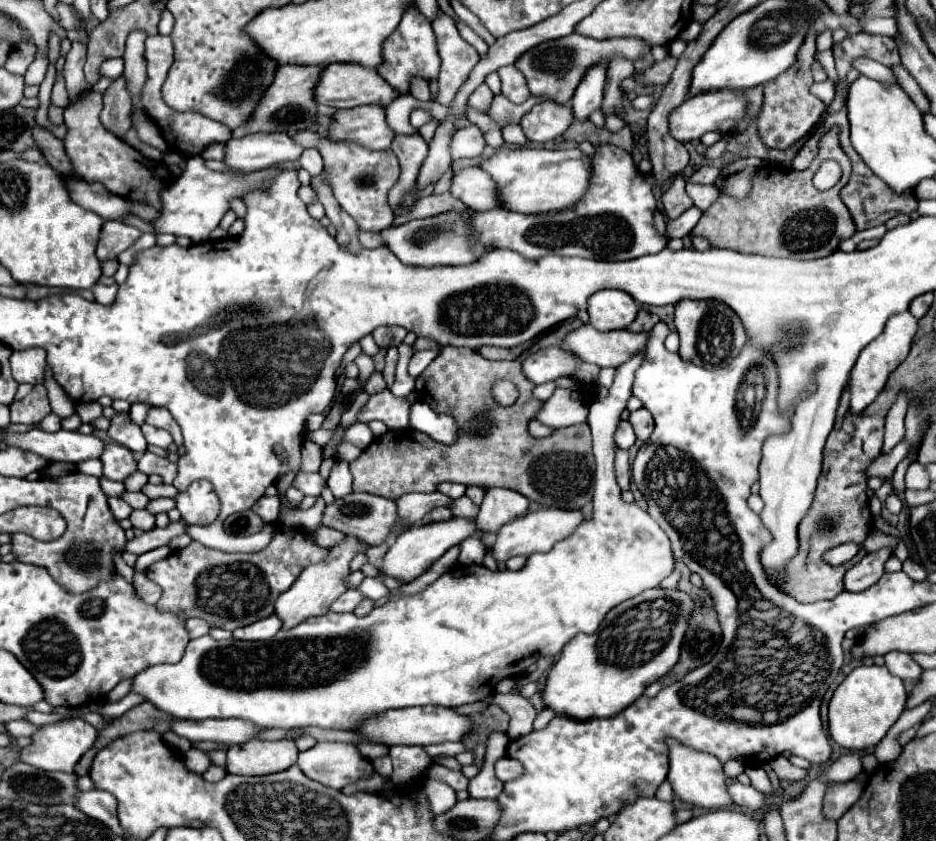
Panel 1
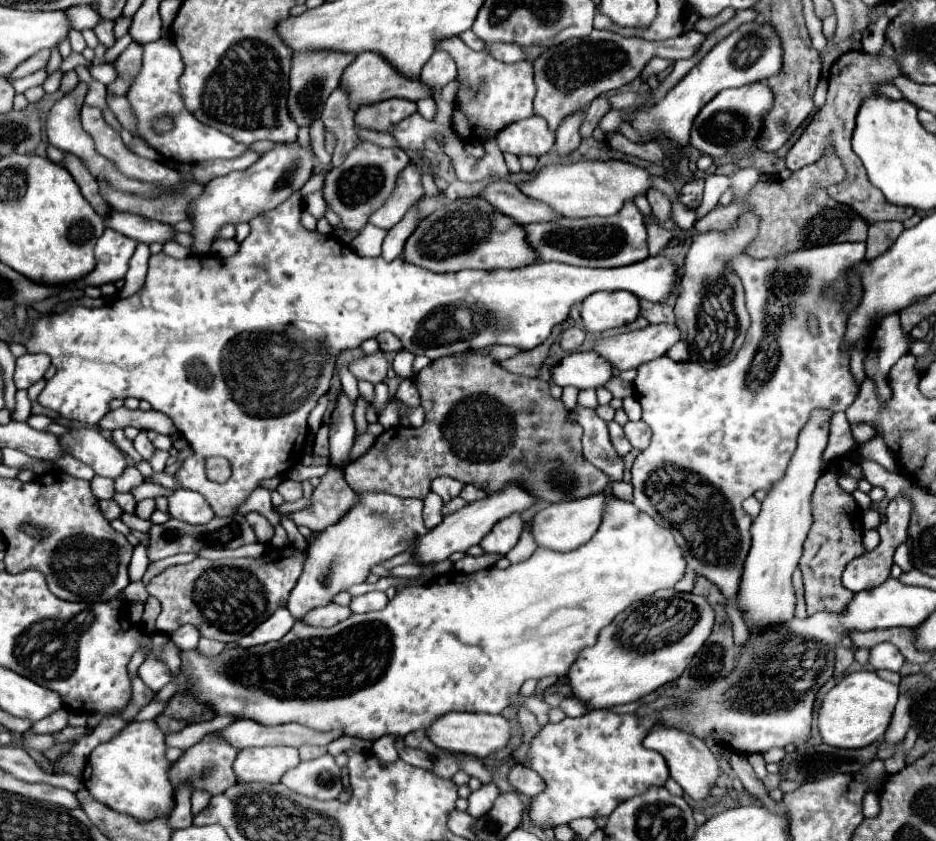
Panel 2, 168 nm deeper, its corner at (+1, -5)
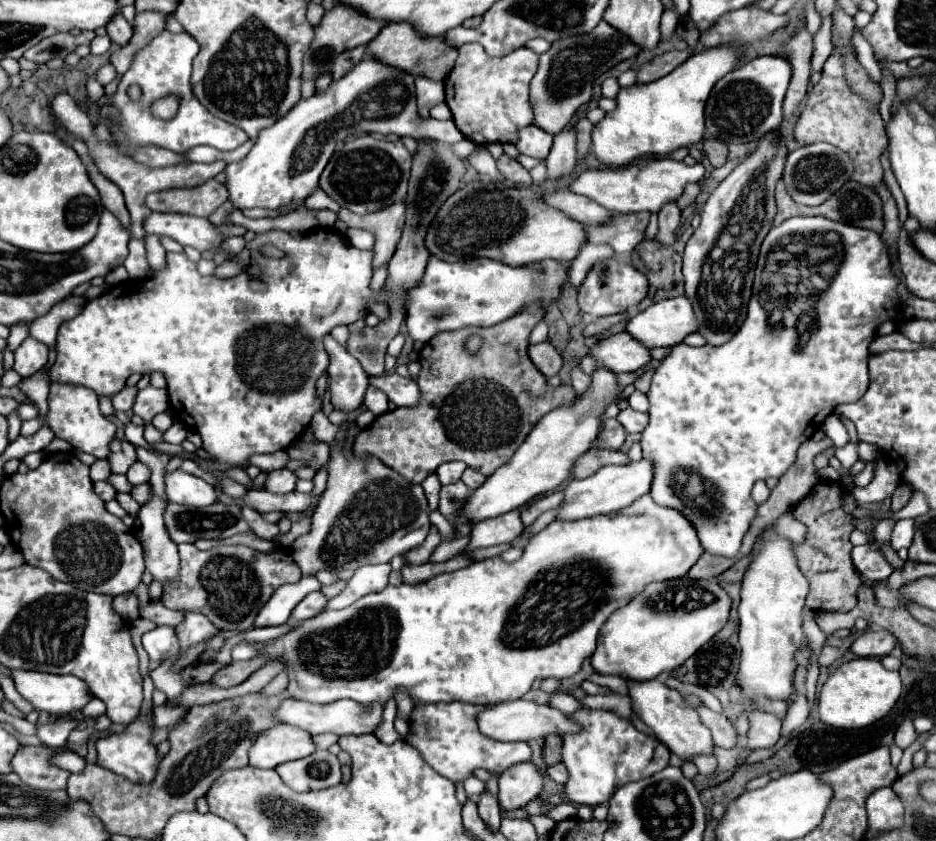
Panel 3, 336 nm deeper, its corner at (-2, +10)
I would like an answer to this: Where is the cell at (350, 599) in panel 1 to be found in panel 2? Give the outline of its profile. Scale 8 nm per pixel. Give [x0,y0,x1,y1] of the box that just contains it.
[303,603,351,627]

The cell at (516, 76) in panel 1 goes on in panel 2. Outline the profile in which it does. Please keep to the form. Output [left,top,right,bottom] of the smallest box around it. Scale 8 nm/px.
[435,37,535,143]

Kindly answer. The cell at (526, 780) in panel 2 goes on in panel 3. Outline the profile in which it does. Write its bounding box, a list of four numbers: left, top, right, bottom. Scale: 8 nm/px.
[548,764,568,784]

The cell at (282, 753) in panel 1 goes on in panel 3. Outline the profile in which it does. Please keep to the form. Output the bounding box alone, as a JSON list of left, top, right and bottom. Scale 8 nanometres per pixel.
[250,724,314,768]

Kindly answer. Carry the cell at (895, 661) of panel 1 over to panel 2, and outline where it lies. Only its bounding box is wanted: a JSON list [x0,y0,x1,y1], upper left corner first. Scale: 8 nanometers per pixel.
[869,643,903,671]

